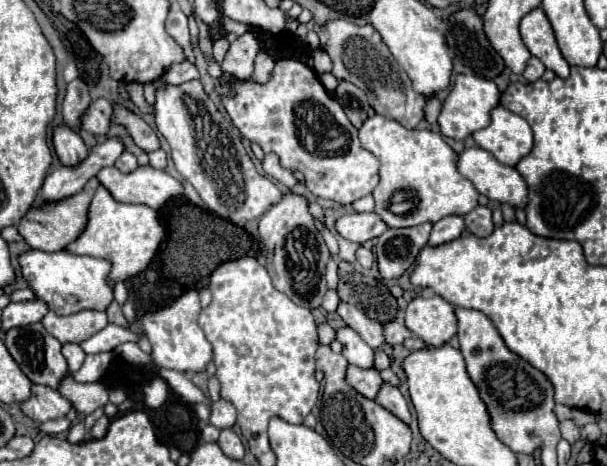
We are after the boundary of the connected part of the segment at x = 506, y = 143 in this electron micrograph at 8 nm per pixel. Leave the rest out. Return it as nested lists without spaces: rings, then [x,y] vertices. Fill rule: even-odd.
[[[496,106],[492,110],[490,126],[474,132],[472,136],[480,148],[488,150],[504,166],[516,166],[532,152],[530,124],[504,106]]]

